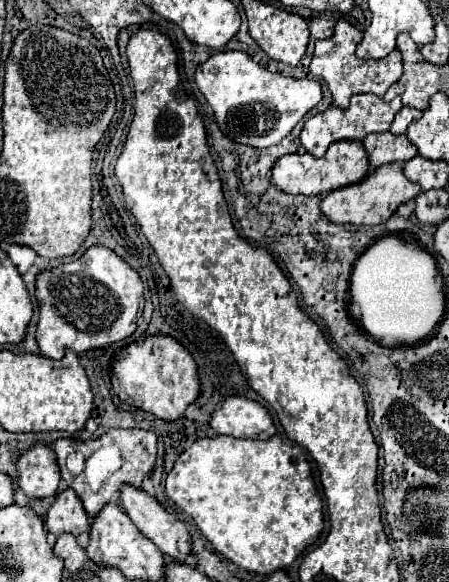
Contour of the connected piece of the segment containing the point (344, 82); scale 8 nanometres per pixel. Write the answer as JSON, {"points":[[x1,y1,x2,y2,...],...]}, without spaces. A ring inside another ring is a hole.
{"points":[[339,19,339,23,335,25,333,37,315,41,315,53,313,53,313,59,309,65,309,73,315,77,321,77,327,83,327,87,333,95,333,103,341,109,349,107,349,99,355,93,375,93,375,95,383,97,383,93,403,73,403,61,401,61,401,53,397,49,391,51,383,59,357,59,355,47,359,41,361,41,361,31,355,29,353,25,349,25,345,19]]}

